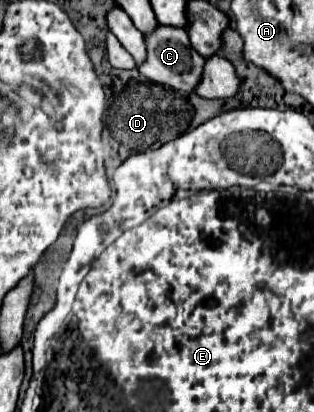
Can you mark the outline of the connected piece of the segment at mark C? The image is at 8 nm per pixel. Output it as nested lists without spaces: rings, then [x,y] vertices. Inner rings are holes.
[[[157,23],[157,29],[153,29],[153,33],[145,33],[145,47],[147,57],[141,65],[137,65],[137,71],[143,77],[147,77],[153,83],[175,87],[183,93],[193,93],[193,87],[201,79],[203,57],[191,47],[185,29],[173,29],[173,25]]]

